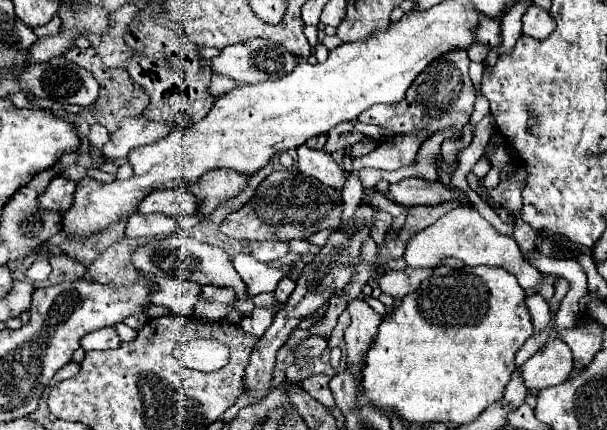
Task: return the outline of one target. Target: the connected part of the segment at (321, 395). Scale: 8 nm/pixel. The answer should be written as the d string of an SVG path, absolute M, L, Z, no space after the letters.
M317 374L317 376L311 376L307 380L303 380L301 388L311 394L317 402L321 402L323 406L333 406L333 396L331 396L331 390L329 390L329 376L325 374Z

